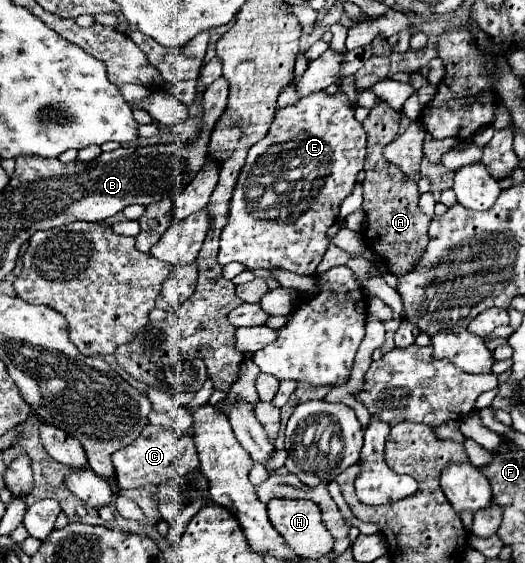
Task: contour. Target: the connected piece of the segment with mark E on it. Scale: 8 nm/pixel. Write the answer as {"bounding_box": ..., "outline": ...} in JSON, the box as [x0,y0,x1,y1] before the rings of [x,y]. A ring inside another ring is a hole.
{"bounding_box":[220,91,366,275],"outline":[[[320,91],[320,93],[316,93],[316,95],[302,97],[302,99],[298,99],[294,105],[288,105],[288,107],[276,111],[268,135],[266,135],[262,141],[258,141],[254,147],[250,147],[248,157],[246,157],[246,163],[244,163],[244,167],[240,169],[238,181],[236,181],[236,185],[234,185],[232,199],[230,199],[230,203],[228,203],[228,223],[224,225],[224,229],[222,229],[222,233],[220,233],[220,263],[226,265],[226,263],[232,263],[232,261],[238,261],[238,263],[242,263],[246,269],[280,267],[280,269],[286,269],[286,271],[292,271],[292,273],[298,273],[298,275],[312,275],[312,271],[316,271],[316,267],[318,267],[318,263],[322,261],[324,251],[326,251],[326,247],[328,247],[328,243],[330,243],[326,231],[330,229],[330,225],[336,223],[336,219],[338,219],[338,207],[340,207],[342,199],[352,193],[352,189],[354,189],[354,185],[356,185],[356,179],[358,179],[358,173],[362,171],[364,155],[366,155],[366,133],[364,133],[362,123],[356,121],[356,117],[354,117],[354,105],[350,103],[350,99],[348,99],[346,93],[328,95],[328,93]],[[254,191],[262,191],[262,195],[260,195],[260,197],[254,197],[254,195],[256,195]]]}

